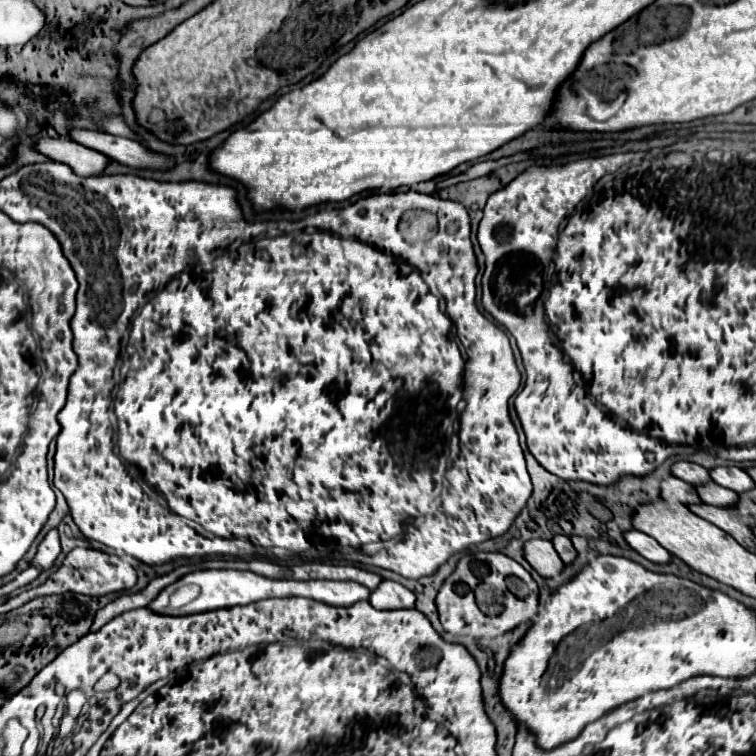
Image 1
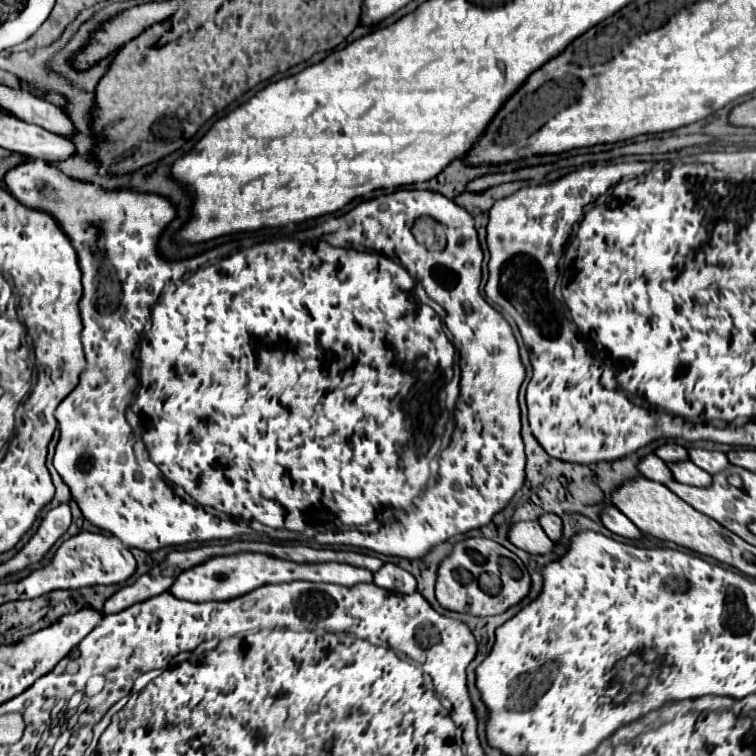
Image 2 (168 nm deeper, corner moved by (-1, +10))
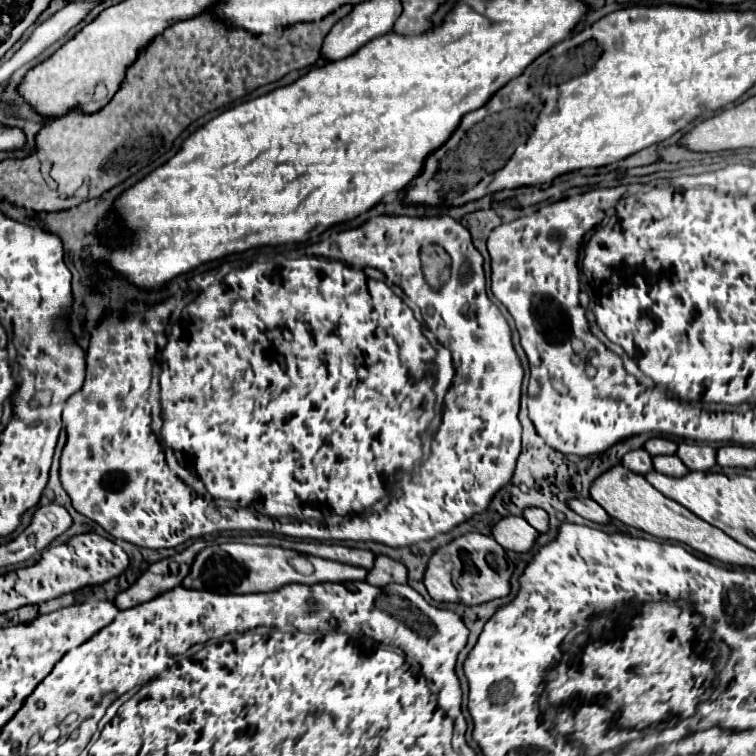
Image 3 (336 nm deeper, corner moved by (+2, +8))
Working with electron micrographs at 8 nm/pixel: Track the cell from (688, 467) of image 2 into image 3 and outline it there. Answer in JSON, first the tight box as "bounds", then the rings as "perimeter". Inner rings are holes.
{"bounds":[652,456,688,476],"perimeter":[[[656,456],[652,458],[652,464],[654,464],[654,470],[658,470],[660,474],[668,474],[668,476],[688,474],[688,468],[676,456]]]}

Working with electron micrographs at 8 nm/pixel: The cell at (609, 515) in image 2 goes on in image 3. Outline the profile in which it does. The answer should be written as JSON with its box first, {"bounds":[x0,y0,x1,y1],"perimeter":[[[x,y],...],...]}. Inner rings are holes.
{"bounds":[566,498,610,524],"perimeter":[[[570,498],[570,500],[566,500],[566,504],[586,520],[592,520],[598,524],[606,524],[610,520],[610,516],[602,510],[602,506],[598,502],[594,502],[592,498]]]}

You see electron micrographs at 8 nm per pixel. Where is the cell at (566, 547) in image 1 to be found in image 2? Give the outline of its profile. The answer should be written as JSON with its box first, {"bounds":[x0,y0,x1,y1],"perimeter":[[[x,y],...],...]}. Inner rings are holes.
{"bounds":[539,514,563,542],"perimeter":[[[543,514],[539,518],[539,524],[545,528],[545,534],[553,540],[553,542],[559,542],[561,536],[563,536],[563,524],[561,524],[561,518],[555,516],[555,514]]]}

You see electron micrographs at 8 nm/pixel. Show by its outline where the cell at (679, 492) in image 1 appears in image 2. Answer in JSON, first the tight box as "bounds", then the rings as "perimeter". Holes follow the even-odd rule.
{"bounds":[639,454,675,484],"perimeter":[[[655,454],[647,456],[647,458],[639,464],[639,470],[641,470],[641,474],[643,474],[645,478],[655,480],[655,482],[661,482],[661,484],[669,484],[671,480],[675,480],[673,474],[671,474],[671,470],[669,470],[669,466],[667,466],[663,460],[659,460]]]}

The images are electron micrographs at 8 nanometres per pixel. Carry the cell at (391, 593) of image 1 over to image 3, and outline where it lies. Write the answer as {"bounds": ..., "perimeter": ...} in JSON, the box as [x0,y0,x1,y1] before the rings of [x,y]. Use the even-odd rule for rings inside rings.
{"bounds":[366,556,406,586],"perimeter":[[[376,556],[374,568],[368,570],[366,580],[374,586],[386,586],[388,582],[406,582],[406,566],[390,556]]]}

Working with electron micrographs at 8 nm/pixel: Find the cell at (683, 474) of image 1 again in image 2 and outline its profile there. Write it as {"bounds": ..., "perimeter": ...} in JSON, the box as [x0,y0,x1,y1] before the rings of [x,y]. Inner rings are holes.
{"bounds":[655,444,689,464],"perimeter":[[[663,444],[663,446],[659,446],[657,450],[655,450],[655,454],[663,460],[663,462],[671,462],[671,464],[675,464],[675,462],[685,462],[685,460],[689,460],[689,456],[687,456],[687,448],[683,448],[683,446],[679,446],[679,444]]]}

